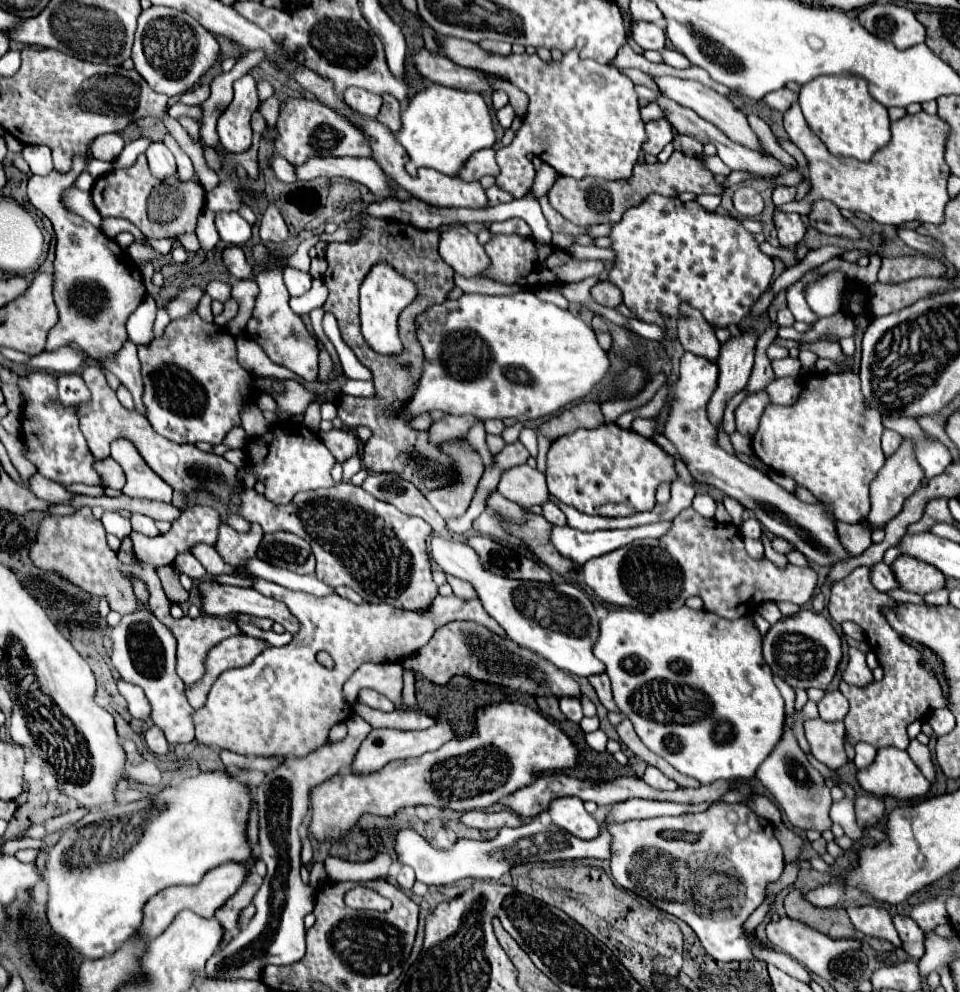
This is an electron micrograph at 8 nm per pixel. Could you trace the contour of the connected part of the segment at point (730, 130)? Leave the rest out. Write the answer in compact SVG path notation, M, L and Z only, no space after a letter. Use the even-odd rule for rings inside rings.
M658 77L658 79L654 79L654 81L658 83L662 95L670 97L672 101L676 101L676 103L680 103L680 105L684 105L684 107L694 109L700 117L704 117L706 121L714 123L720 131L724 131L732 141L736 141L736 143L740 143L740 145L744 145L744 147L752 147L752 149L756 149L756 151L760 151L760 153L764 153L764 155L770 155L770 153L764 149L764 145L760 143L758 135L750 129L750 125L748 125L748 121L746 121L746 115L744 115L740 109L736 109L734 103L732 103L728 97L716 93L712 87L706 87L706 85L702 85L702 83L698 83L698 81L690 81L690 79Z

